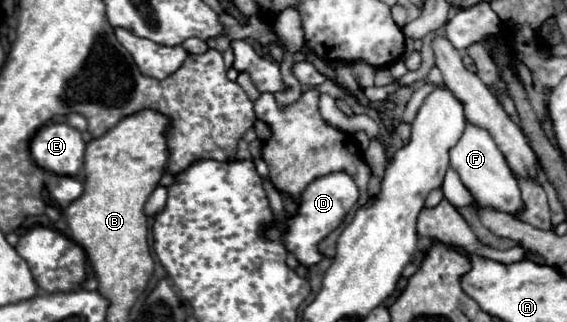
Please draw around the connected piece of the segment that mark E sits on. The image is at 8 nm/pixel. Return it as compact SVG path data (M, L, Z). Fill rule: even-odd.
M49 123L33 137L31 155L45 171L57 175L77 175L83 167L85 141L71 125Z

